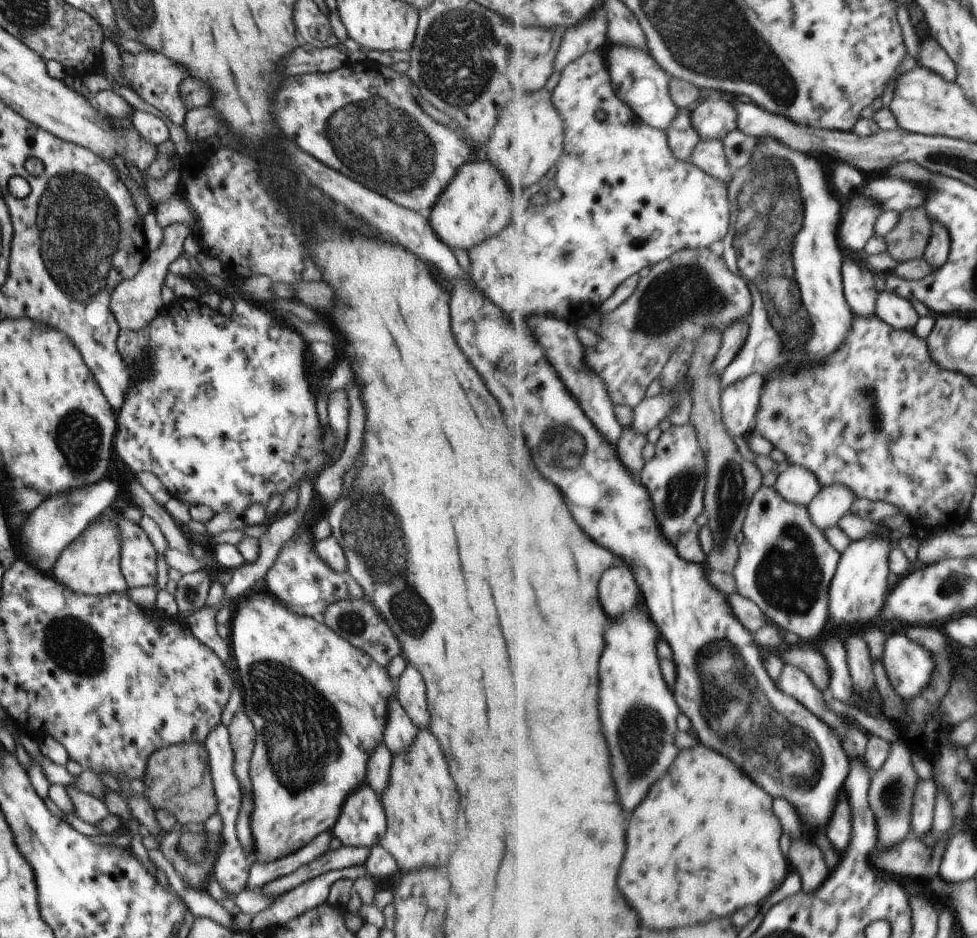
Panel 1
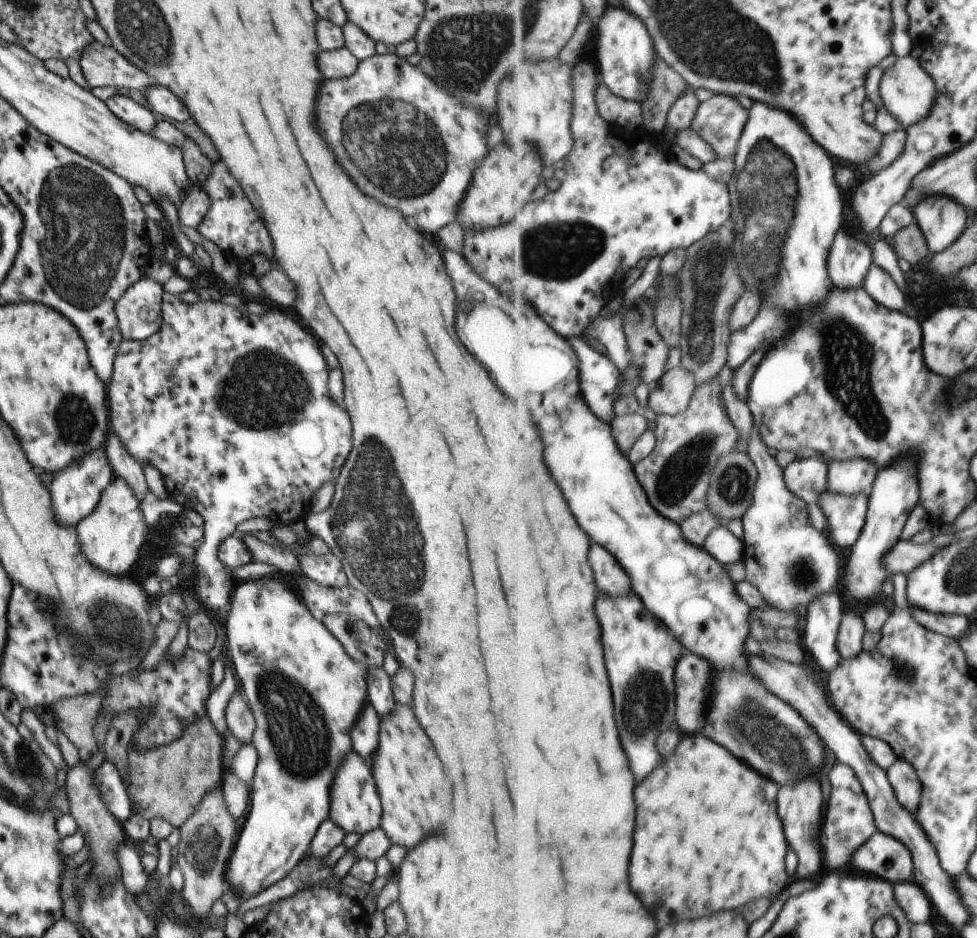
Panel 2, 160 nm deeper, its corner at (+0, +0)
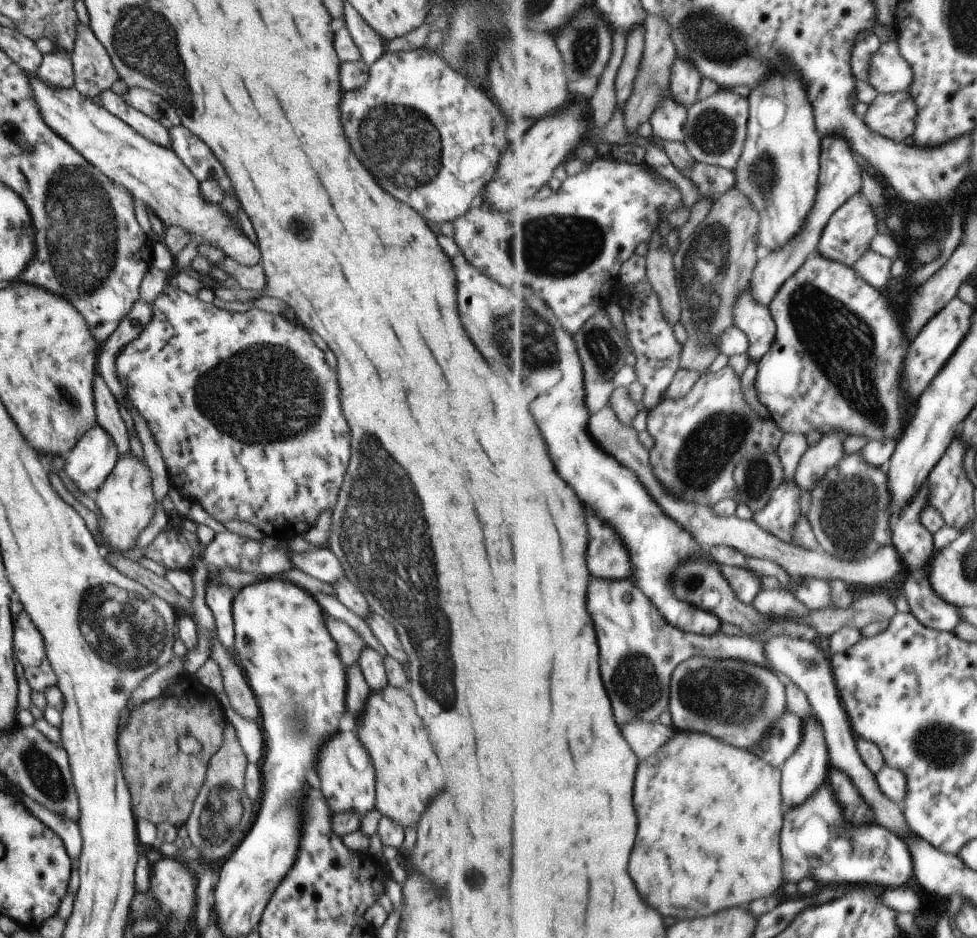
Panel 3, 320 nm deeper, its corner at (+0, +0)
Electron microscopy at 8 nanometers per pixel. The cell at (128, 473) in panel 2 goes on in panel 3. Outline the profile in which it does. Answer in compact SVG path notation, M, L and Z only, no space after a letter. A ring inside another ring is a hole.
M98 372L92 378L92 395L96 424L112 438L118 456L129 453L126 421L121 418L116 398Z

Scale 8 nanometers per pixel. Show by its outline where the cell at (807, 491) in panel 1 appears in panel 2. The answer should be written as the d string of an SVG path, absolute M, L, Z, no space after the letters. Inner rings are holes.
M796 459L785 468L785 480L789 490L802 498L808 505L819 503L822 494L828 490L829 462L825 459Z

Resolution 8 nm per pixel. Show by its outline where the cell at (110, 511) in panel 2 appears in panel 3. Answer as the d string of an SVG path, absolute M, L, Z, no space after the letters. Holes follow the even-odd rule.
M123 453L116 458L111 472L92 496L100 512L99 536L106 546L99 547L102 553L121 555L135 542L139 531L152 520L156 513L156 498L151 486L148 466L131 453Z

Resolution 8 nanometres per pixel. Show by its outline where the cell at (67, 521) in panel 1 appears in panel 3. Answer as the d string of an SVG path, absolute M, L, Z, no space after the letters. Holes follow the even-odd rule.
M93 425L65 456L65 474L83 494L93 496L111 472L118 452L112 438L99 425Z

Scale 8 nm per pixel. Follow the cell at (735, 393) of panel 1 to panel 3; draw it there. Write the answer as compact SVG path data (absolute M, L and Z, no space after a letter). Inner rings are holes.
M749 290L742 292L734 306L734 326L748 336L748 354L751 361L759 364L776 339L776 322L770 305L760 303Z

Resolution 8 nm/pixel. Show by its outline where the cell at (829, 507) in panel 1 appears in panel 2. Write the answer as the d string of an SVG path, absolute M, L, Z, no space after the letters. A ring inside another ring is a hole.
M867 457L833 459L829 462L828 490L848 495L870 493L880 468Z

